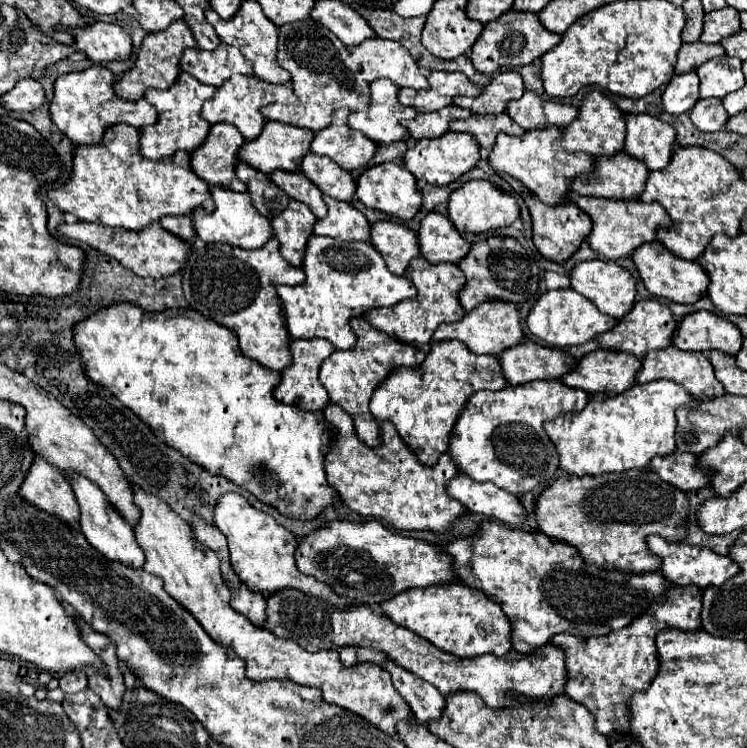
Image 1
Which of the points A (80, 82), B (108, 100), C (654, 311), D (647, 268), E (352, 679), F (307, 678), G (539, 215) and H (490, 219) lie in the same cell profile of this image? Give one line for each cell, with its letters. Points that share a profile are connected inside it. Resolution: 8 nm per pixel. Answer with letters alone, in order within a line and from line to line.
A B
C
D
E F
G
H

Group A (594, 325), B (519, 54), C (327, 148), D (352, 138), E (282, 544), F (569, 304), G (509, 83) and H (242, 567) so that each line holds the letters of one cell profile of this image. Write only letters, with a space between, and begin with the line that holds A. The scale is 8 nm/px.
A F
B
C D
E H
G

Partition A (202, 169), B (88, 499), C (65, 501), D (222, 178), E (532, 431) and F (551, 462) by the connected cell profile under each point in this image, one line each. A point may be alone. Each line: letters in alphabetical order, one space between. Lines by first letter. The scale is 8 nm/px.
A D
B
C
E F

